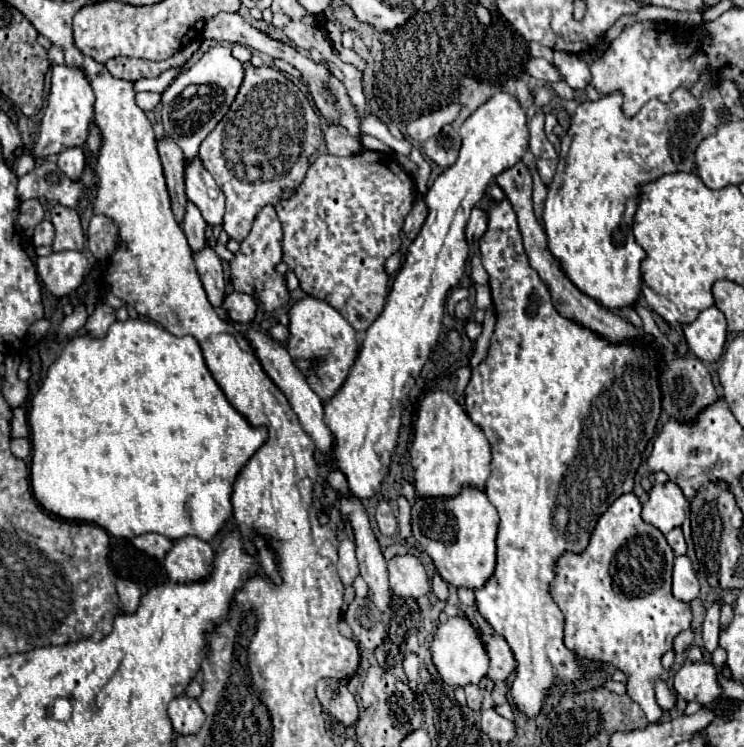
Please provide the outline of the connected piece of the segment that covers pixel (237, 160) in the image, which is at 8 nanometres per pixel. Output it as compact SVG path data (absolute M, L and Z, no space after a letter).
M245 63L245 77L229 113L219 121L211 137L199 149L203 167L213 175L227 199L223 231L243 241L255 215L265 205L277 205L285 189L295 191L309 167L309 157L323 141L319 117L305 93L281 71L273 67L253 67Z

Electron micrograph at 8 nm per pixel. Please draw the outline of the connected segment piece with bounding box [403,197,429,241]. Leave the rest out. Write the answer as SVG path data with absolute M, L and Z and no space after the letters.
M423 197L417 199L415 205L413 205L413 209L411 209L411 213L409 213L407 219L405 219L405 225L403 225L403 233L405 233L411 241L419 235L423 223L425 223L425 219L427 219L427 213L429 213L429 209L427 209L427 205L425 205L425 199L423 199Z

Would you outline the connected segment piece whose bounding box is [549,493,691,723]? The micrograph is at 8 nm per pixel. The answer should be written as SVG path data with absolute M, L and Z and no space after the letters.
M625 493L601 515L583 553L575 555L573 551L565 551L555 561L555 579L549 587L553 601L565 615L565 647L583 659L613 665L623 671L627 675L627 695L641 705L649 723L657 723L663 713L653 689L657 679L669 680L667 671L661 667L661 657L673 647L673 639L691 625L689 603L677 601L671 595L673 559L675 555L663 533L641 519L639 499L633 493Z

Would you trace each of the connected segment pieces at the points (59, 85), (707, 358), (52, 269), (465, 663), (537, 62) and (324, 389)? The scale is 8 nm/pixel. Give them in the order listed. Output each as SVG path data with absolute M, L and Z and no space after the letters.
M53 65L49 103L47 103L47 109L43 115L41 135L33 147L33 155L47 157L51 153L61 153L63 149L83 147L87 141L89 125L93 121L93 105L95 105L95 93L91 89L91 83L85 77L85 73L77 67Z
M709 307L697 315L697 319L683 327L685 341L693 355L705 363L715 363L727 339L727 323L717 307Z
M63 251L63 253L51 253L49 257L39 257L37 259L37 275L41 279L41 283L47 287L47 291L55 297L65 297L71 291L75 291L81 281L83 275L87 271L87 259L83 253L79 251Z
M459 615L449 617L445 625L439 625L437 635L431 643L431 655L443 683L451 687L465 687L469 683L479 683L489 669L489 655L481 639L481 631L467 617L459 617Z
M531 57L531 59L525 63L525 71L527 71L529 75L533 75L535 79L543 79L543 81L551 81L551 83L561 79L559 71L557 71L553 65L549 65L549 61L545 61L545 59L535 59L535 57Z
M305 295L299 301L295 301L289 309L287 351L297 361L299 369L305 373L311 389L323 401L327 401L343 385L343 381L355 361L355 355L357 355L355 329L327 301Z

